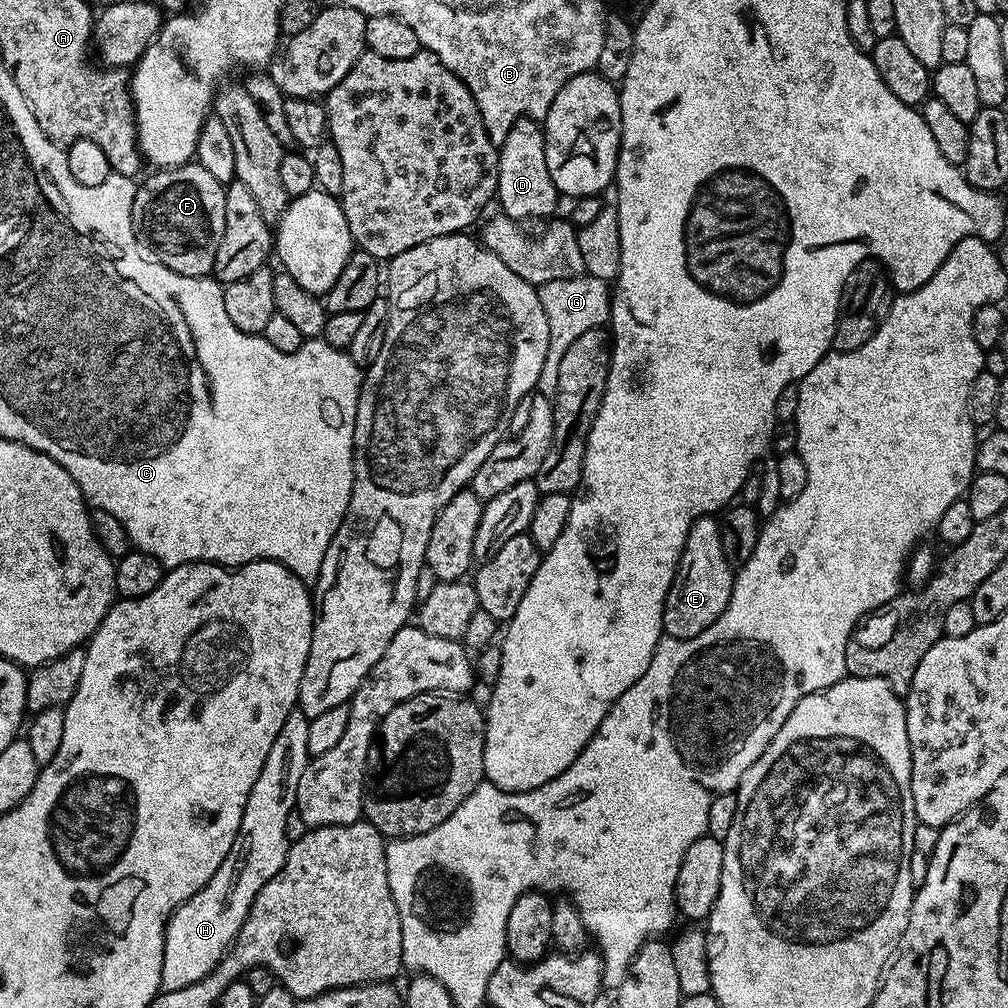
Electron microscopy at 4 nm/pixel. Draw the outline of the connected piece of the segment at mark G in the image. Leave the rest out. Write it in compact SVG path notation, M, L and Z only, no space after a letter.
M590 275L578 278L562 279L558 282L546 282L539 285L542 310L546 310L546 326L550 326L550 346L546 350L546 362L542 362L542 374L538 374L535 391L541 396L555 397L558 390L558 366L562 362L562 354L586 330L604 328L612 314L612 297L605 281Z

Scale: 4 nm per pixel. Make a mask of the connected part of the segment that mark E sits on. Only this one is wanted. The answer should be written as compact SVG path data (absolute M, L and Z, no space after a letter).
M715 515L698 518L686 534L680 565L664 603L663 635L673 640L689 640L709 628L726 610L732 597L733 565L722 550L720 520Z

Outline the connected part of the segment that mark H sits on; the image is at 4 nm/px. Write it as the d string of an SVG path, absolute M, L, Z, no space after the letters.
M299 710L288 715L282 730L278 730L278 738L274 738L274 746L270 746L270 754L266 754L258 782L254 782L250 790L236 847L226 866L169 918L168 927L164 929L164 962L160 979L163 991L187 988L215 970L246 922L250 906L262 886L282 870L290 843L288 819L291 816L293 819L298 782L310 759L306 742L308 722L309 717Z

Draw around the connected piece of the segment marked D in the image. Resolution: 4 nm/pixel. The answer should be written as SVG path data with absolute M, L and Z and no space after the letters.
M528 117L519 119L499 145L499 180L496 200L503 215L517 222L526 218L548 218L555 212L560 195L546 168L545 140L541 125Z

